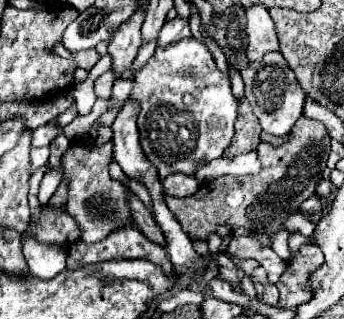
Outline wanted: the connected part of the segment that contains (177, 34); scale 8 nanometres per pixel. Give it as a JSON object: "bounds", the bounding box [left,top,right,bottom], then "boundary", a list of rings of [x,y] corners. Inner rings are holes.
{"bounds":[157,17,193,45],"boundary":[[[177,17],[173,21],[167,21],[159,33],[159,39],[157,39],[157,45],[169,45],[169,43],[175,43],[175,41],[181,41],[181,39],[187,39],[187,37],[193,37],[191,35],[191,27],[189,27],[189,21]]]}

